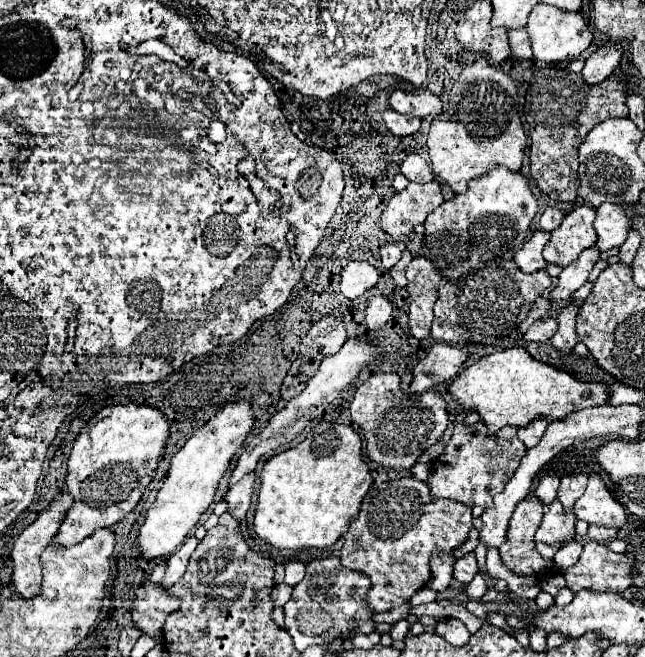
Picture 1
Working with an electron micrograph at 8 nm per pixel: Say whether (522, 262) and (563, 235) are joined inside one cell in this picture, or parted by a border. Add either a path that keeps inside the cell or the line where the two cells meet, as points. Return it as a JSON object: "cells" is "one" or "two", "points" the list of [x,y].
{"cells":"two","points":[[548,264],[547,261],[545,261],[542,252],[543,249],[547,246],[547,243],[549,243],[550,241],[550,232]]}

